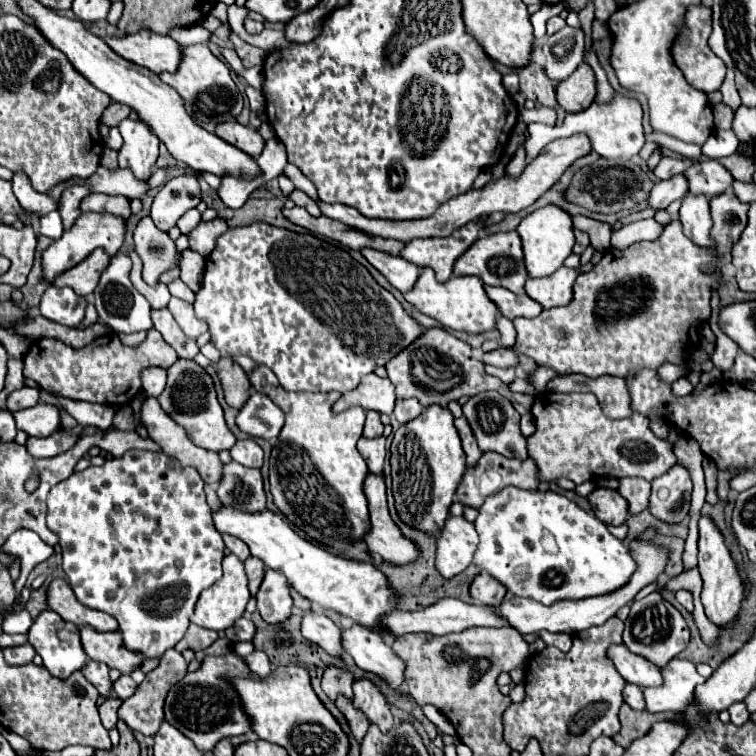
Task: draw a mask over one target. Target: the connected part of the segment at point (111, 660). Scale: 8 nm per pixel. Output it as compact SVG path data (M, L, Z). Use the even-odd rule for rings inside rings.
M79 627L81 645L89 659L105 663L109 669L119 669L121 673L133 673L143 659L133 651L123 647L123 639L119 631L99 633L93 627Z

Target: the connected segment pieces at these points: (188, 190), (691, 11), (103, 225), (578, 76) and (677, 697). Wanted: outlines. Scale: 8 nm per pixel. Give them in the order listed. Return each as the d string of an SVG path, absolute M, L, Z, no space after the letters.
M189 175L175 177L167 181L159 193L153 199L151 205L151 219L161 231L169 231L175 227L177 219L197 207L201 201L201 191L199 191L199 181Z
M695 5L689 7L685 17L683 17L683 29L677 33L673 45L671 45L671 55L675 65L681 69L681 73L685 75L687 83L703 93L711 93L717 91L725 79L725 69L723 61L717 59L707 45L707 39L711 35L711 7L705 5Z
M83 213L75 227L67 229L61 239L53 241L41 255L41 267L43 267L43 281L53 285L57 275L65 273L69 267L79 265L87 255L91 255L97 247L103 247L109 255L115 255L123 243L125 237L125 223L123 219L113 219L111 215L95 215L95 213Z
M581 63L571 77L559 83L557 87L557 101L567 113L579 113L587 109L597 95L595 87L595 73L589 65Z
M671 659L671 663L661 673L663 685L643 691L647 711L683 713L689 705L695 703L695 687L705 679L697 673L695 663L687 659Z

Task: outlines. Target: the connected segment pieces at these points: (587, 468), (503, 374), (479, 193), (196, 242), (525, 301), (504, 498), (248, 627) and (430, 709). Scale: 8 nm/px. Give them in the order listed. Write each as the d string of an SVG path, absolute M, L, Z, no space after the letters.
M545 391L535 397L531 413L537 431L527 439L527 447L541 483L555 481L557 477L567 477L577 485L599 477L643 477L653 481L677 463L671 443L651 433L649 419L635 413L625 419L611 419L603 413L593 393Z
M485 365L485 373L493 375L493 377L499 377L505 385L509 385L509 383L515 381L515 371L507 371L507 369L497 369L497 367L489 367L489 365Z
M575 133L571 137L565 137L565 139L555 139L551 143L547 143L541 151L541 155L529 163L523 171L523 175L519 179L511 179L511 177L501 177L499 181L491 181L489 185L485 185L483 189L469 189L467 193L455 197L455 199L449 199L447 203L443 203L439 207L439 211L435 211L431 217L425 217L425 219L413 219L413 221L383 221L383 219L367 219L365 215L359 215L359 211L355 211L353 207L343 207L339 203L335 205L329 205L329 203L323 203L319 201L319 209L323 215L335 219L335 221L341 221L345 223L347 227L355 227L367 235L377 235L377 237L391 237L391 239L397 239L397 241L411 241L415 237L447 237L451 235L455 229L463 227L465 223L469 223L471 219L477 219L481 215L487 215L487 213L493 213L493 211L507 211L507 213L517 213L529 205L533 205L561 175L563 171L579 157L591 153L593 147L591 147L591 141L585 133Z
M213 219L207 223L199 223L191 233L187 233L189 237L189 249L195 249L199 255L207 257L211 255L211 249L215 249L217 239L227 231L227 223L223 219Z
M485 287L485 293L497 305L499 313L507 319L537 317L541 313L539 305L531 301L527 295L515 295L511 291L503 291L503 287Z
M505 487L499 495L493 495L487 499L487 503L483 503L475 521L475 529L481 541L473 563L499 579L513 595L529 597L543 605L551 605L561 599L577 601L613 593L627 585L637 569L629 547L613 537L605 523L553 491L523 491L517 487Z
M241 617L233 627L229 627L229 629L225 631L225 635L227 635L227 639L229 639L231 643L237 643L237 641L251 641L253 635L255 635L255 625L253 625L251 619Z
M427 704L422 707L425 716L434 723L438 729L449 736L457 736L455 728L448 719L435 706Z

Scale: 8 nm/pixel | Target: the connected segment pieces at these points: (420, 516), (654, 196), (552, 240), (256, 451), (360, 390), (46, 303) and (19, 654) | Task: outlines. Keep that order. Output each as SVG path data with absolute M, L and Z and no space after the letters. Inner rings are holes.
M427 407L419 419L401 425L391 443L391 477L395 509L403 523L427 535L439 537L445 525L455 489L465 473L461 439L453 425L453 415L445 407Z
M675 175L675 179L671 179L671 181L669 179L667 181L655 181L647 203L655 211L667 209L669 203L685 197L685 193L687 193L687 179L683 179L683 175Z
M547 205L537 209L535 213L527 215L519 227L517 233L523 243L523 257L525 257L525 267L529 277L547 277L555 273L563 261L571 255L571 249L575 245L575 235L573 235L573 221L571 215L561 211L555 205Z
M253 439L237 441L235 447L231 449L231 457L233 457L233 461L237 461L245 467L261 469L261 465L263 465L263 449Z
M371 373L363 377L361 383L353 391L341 395L337 403L333 405L333 411L341 413L353 405L363 407L365 411L373 409L373 411L391 415L395 407L395 387L391 387L389 379L381 379L375 373Z
M49 287L41 297L39 313L53 323L75 327L81 323L85 307L87 299L75 295L75 291L71 291L69 287Z
M23 643L19 647L7 647L3 651L5 655L5 661L9 665L23 665L23 663L31 663L33 657L35 657L35 649L31 643Z

